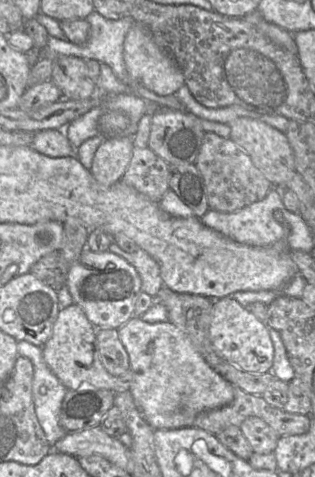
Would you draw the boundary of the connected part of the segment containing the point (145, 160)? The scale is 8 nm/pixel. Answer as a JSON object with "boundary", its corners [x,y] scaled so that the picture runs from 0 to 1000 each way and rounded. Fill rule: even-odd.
{"boundary":[[[425,308],[413,342],[384,382],[422,392],[489,423],[537,394],[537,344],[473,308]]]}

